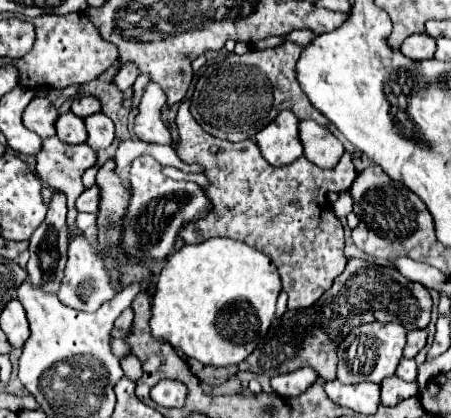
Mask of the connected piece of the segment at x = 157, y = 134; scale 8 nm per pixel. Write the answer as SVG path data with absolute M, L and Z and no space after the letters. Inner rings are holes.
M149 83L145 87L139 115L135 117L135 133L143 143L157 143L157 145L171 145L171 133L161 119L161 107L165 105L163 89L157 83Z

